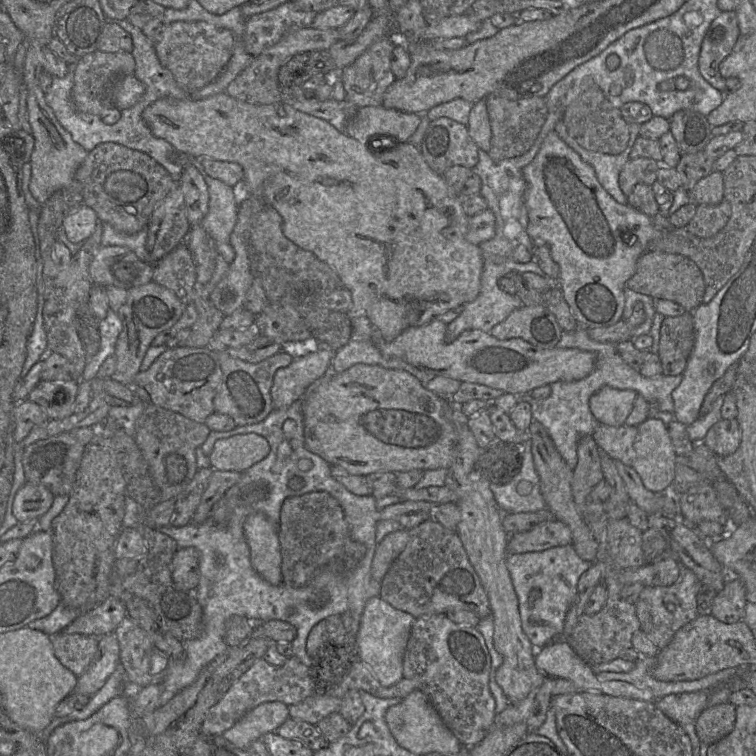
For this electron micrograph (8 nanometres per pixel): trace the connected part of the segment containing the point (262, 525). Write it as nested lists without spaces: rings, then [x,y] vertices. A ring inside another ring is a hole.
[[[254,512],[247,516],[243,528],[254,570],[271,585],[282,584],[278,527],[263,513]]]

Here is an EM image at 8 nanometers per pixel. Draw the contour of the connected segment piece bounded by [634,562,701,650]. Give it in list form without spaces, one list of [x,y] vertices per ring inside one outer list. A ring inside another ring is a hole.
[[[680,562],[680,574],[670,586],[645,586],[640,593],[636,608],[637,618],[648,639],[659,649],[664,649],[675,633],[684,625],[698,617],[696,596],[701,582],[696,575]]]

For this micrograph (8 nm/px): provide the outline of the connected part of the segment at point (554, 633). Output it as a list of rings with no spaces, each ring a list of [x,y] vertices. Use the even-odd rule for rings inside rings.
[[[572,544],[539,552],[525,552],[507,556],[506,567],[518,599],[521,627],[536,650],[562,638],[567,612],[577,594],[579,578],[590,566],[590,562],[577,555]],[[533,589],[539,590],[540,597],[530,603],[529,595]],[[534,620],[538,621],[539,625],[533,625]]]

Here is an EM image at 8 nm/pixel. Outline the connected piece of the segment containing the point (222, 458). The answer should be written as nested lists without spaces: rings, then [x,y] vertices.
[[[256,433],[236,434],[218,439],[209,459],[214,470],[244,472],[264,459],[269,451],[270,445],[262,435]]]

